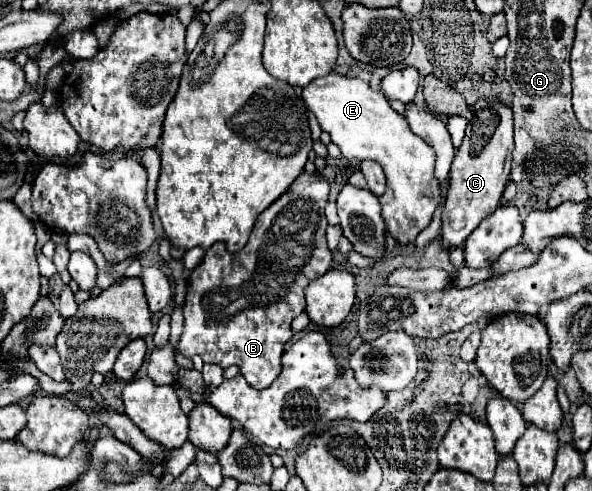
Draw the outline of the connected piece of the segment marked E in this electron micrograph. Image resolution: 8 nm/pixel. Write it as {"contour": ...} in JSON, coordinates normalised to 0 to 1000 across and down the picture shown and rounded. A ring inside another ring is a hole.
{"contour":[[[557,147],[544,159],[527,163],[514,179],[510,200],[514,200],[520,224],[534,232],[541,261],[557,273],[561,289],[578,305],[578,314],[584,322],[591,322],[591,326],[635,326],[649,342],[655,371],[652,371],[649,399],[642,399],[642,415],[645,415],[645,440],[649,440],[652,464],[672,497],[679,497],[679,501],[699,497],[703,481],[730,452],[733,428],[740,424],[743,403],[747,403],[747,391],[743,391],[747,375],[733,358],[733,305],[730,305],[730,297],[723,297],[709,277],[699,277],[689,261],[689,248],[682,248],[682,236],[676,236],[672,228],[666,228],[659,220],[649,191],[628,183],[611,163],[584,159],[584,155],[574,155],[568,147]]]}

